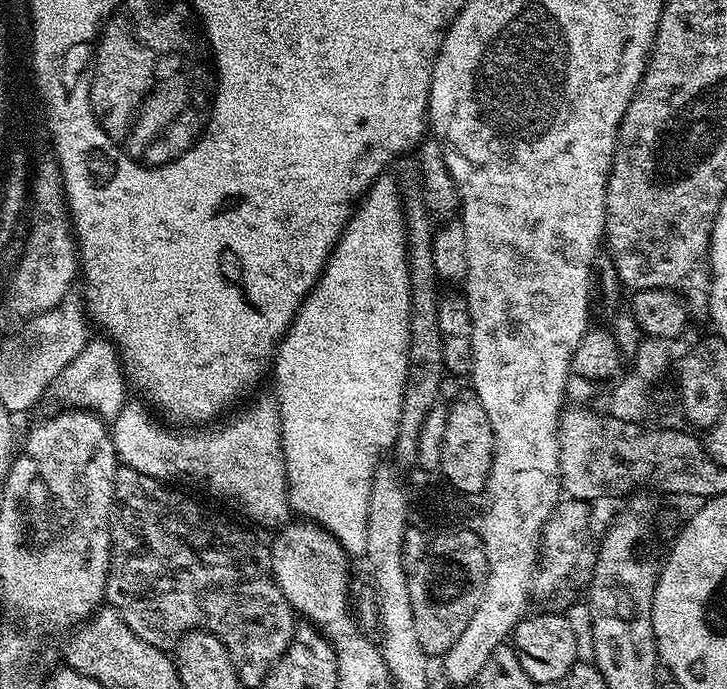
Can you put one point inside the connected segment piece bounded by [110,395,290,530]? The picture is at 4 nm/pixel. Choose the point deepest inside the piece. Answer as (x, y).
(240, 461)

